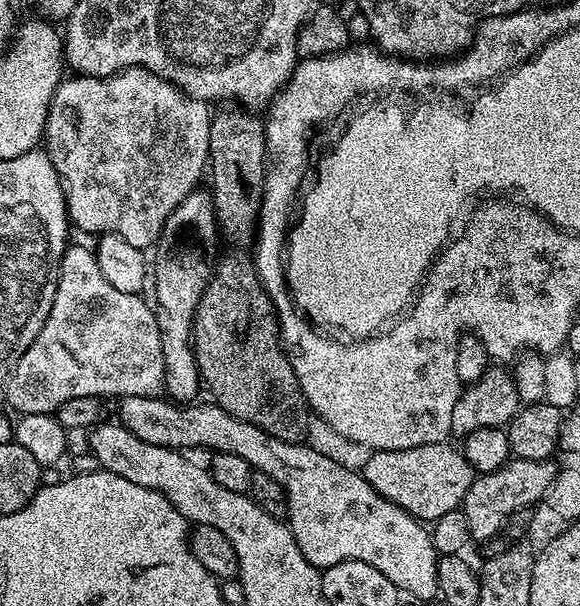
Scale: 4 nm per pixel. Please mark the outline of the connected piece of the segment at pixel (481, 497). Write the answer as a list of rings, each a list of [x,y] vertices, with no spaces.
[[[511,457],[496,472],[478,474],[474,479],[472,488],[464,496],[461,509],[468,516],[470,536],[475,543],[481,544],[490,538],[497,538],[503,533],[506,522],[513,513],[525,506],[533,507],[536,502],[541,503],[550,486],[559,477],[555,463],[551,459],[524,460]]]

